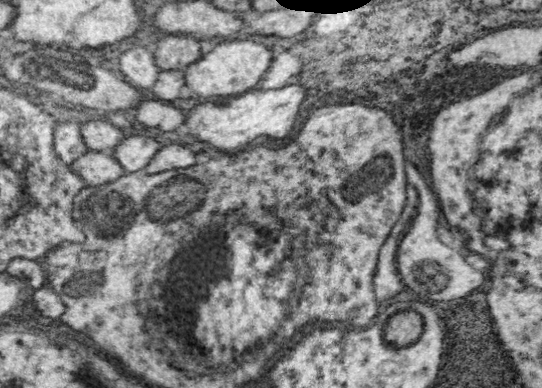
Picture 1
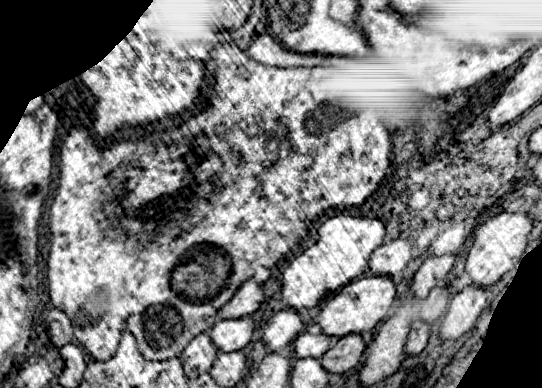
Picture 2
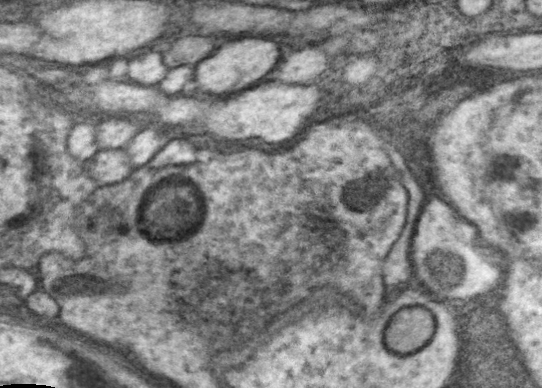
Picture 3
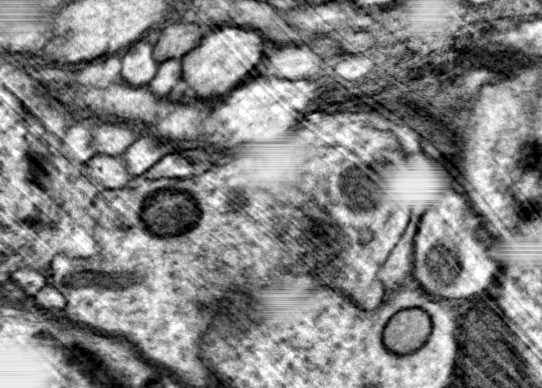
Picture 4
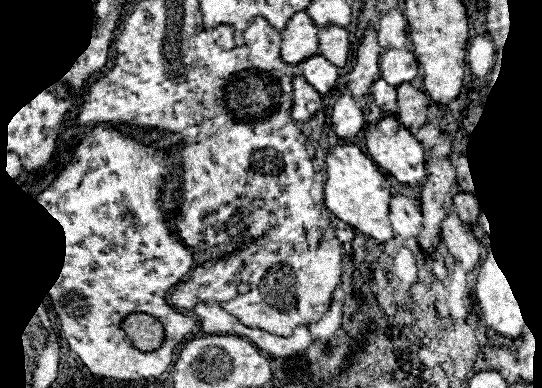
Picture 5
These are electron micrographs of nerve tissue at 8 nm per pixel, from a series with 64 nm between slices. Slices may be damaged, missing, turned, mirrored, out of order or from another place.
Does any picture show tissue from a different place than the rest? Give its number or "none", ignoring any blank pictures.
none

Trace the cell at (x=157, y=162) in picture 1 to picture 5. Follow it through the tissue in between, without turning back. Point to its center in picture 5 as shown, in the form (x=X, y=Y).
(x=306, y=103)

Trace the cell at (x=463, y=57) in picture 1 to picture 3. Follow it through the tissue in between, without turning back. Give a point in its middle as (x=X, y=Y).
(x=539, y=51)

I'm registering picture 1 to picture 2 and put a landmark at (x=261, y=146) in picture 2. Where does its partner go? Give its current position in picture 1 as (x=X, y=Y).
(x=308, y=227)

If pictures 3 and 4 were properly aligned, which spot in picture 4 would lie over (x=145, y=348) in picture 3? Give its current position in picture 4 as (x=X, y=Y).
(x=143, y=338)

